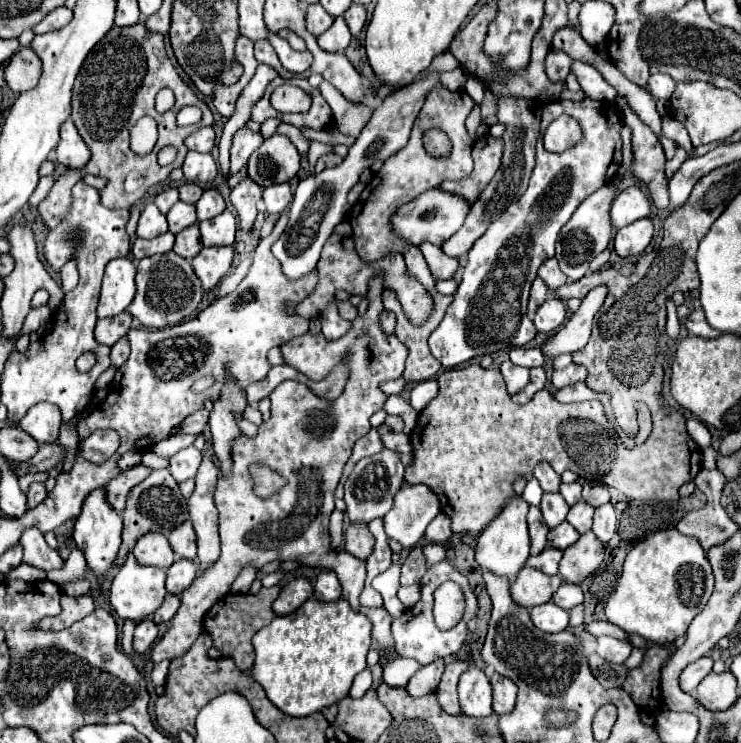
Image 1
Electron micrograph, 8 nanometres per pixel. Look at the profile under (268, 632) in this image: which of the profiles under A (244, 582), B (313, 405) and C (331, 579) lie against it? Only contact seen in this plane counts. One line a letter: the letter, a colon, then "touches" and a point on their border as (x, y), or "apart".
A: apart
B: touches (362, 614)
C: touches (326, 601)

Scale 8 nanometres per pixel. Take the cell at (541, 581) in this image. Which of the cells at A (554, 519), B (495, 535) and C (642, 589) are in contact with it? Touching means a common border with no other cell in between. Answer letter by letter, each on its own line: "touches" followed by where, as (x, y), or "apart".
A: apart
B: touches (518, 573)
C: apart

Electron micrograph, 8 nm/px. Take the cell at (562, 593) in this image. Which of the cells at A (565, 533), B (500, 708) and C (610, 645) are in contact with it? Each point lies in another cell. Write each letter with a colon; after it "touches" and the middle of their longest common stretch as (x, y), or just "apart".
A: apart
B: apart
C: apart

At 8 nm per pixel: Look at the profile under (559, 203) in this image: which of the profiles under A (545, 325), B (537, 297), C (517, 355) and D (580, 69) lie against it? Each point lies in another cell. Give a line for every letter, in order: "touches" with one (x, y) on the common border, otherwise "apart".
A: touches (534, 324)
B: touches (528, 297)
C: touches (518, 346)
D: touches (599, 101)

